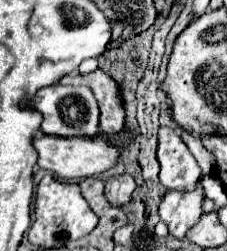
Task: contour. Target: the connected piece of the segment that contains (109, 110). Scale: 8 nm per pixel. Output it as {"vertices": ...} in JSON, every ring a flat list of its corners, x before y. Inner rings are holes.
{"vertices":[[102,68,94,70,92,74,80,76,74,74,70,78,62,78,60,84,70,84,70,86,88,86,94,92,94,98,100,108,100,132,118,136,124,130,124,120,126,120,126,106,124,106,124,94,120,84]]}

